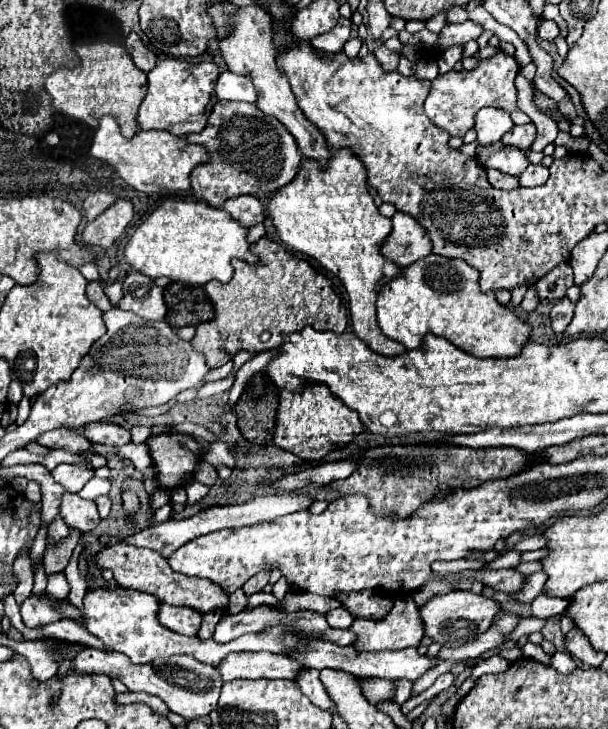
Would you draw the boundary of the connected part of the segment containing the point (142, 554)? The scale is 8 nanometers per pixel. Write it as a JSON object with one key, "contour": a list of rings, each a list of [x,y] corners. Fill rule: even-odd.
{"contour":[[[120,542],[116,546],[110,546],[110,548],[102,550],[96,556],[96,564],[100,568],[110,568],[114,572],[114,580],[118,582],[118,586],[128,588],[128,590],[148,592],[148,594],[156,596],[162,604],[190,606],[190,608],[194,608],[202,614],[228,604],[228,594],[224,594],[220,586],[212,584],[210,580],[190,578],[190,576],[184,576],[184,574],[178,574],[178,572],[170,570],[168,560],[162,558],[154,550],[148,550],[148,548],[138,548],[138,546],[130,546],[130,544]]]}

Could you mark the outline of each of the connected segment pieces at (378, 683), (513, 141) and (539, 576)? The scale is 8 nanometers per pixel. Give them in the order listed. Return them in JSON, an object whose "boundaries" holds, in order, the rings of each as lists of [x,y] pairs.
{"boundaries":[[[[372,678],[372,680],[360,680],[360,688],[362,694],[368,698],[368,702],[382,704],[382,702],[396,702],[394,690],[396,684],[390,680],[380,680],[380,678]]],[[[530,122],[530,124],[514,126],[512,130],[508,130],[502,136],[502,142],[504,144],[510,144],[510,146],[518,146],[518,148],[530,148],[530,144],[534,142],[534,138],[536,138],[536,128]]],[[[536,572],[526,580],[522,590],[516,594],[516,598],[522,600],[522,602],[532,602],[536,596],[540,596],[544,592],[544,584],[546,584],[546,574]]]]}

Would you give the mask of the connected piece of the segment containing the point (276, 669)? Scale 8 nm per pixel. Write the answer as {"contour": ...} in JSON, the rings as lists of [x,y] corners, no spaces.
{"contour":[[[238,652],[230,654],[224,662],[220,662],[218,672],[224,676],[224,682],[234,678],[266,678],[266,680],[296,680],[298,670],[306,670],[306,666],[298,660],[278,656],[278,654],[250,654]]]}

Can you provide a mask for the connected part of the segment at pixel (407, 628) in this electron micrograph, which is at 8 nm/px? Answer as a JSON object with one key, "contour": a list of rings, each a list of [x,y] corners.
{"contour":[[[410,596],[396,600],[392,612],[384,620],[372,622],[356,618],[350,630],[358,638],[354,648],[360,652],[402,650],[418,646],[424,638],[424,622]]]}

